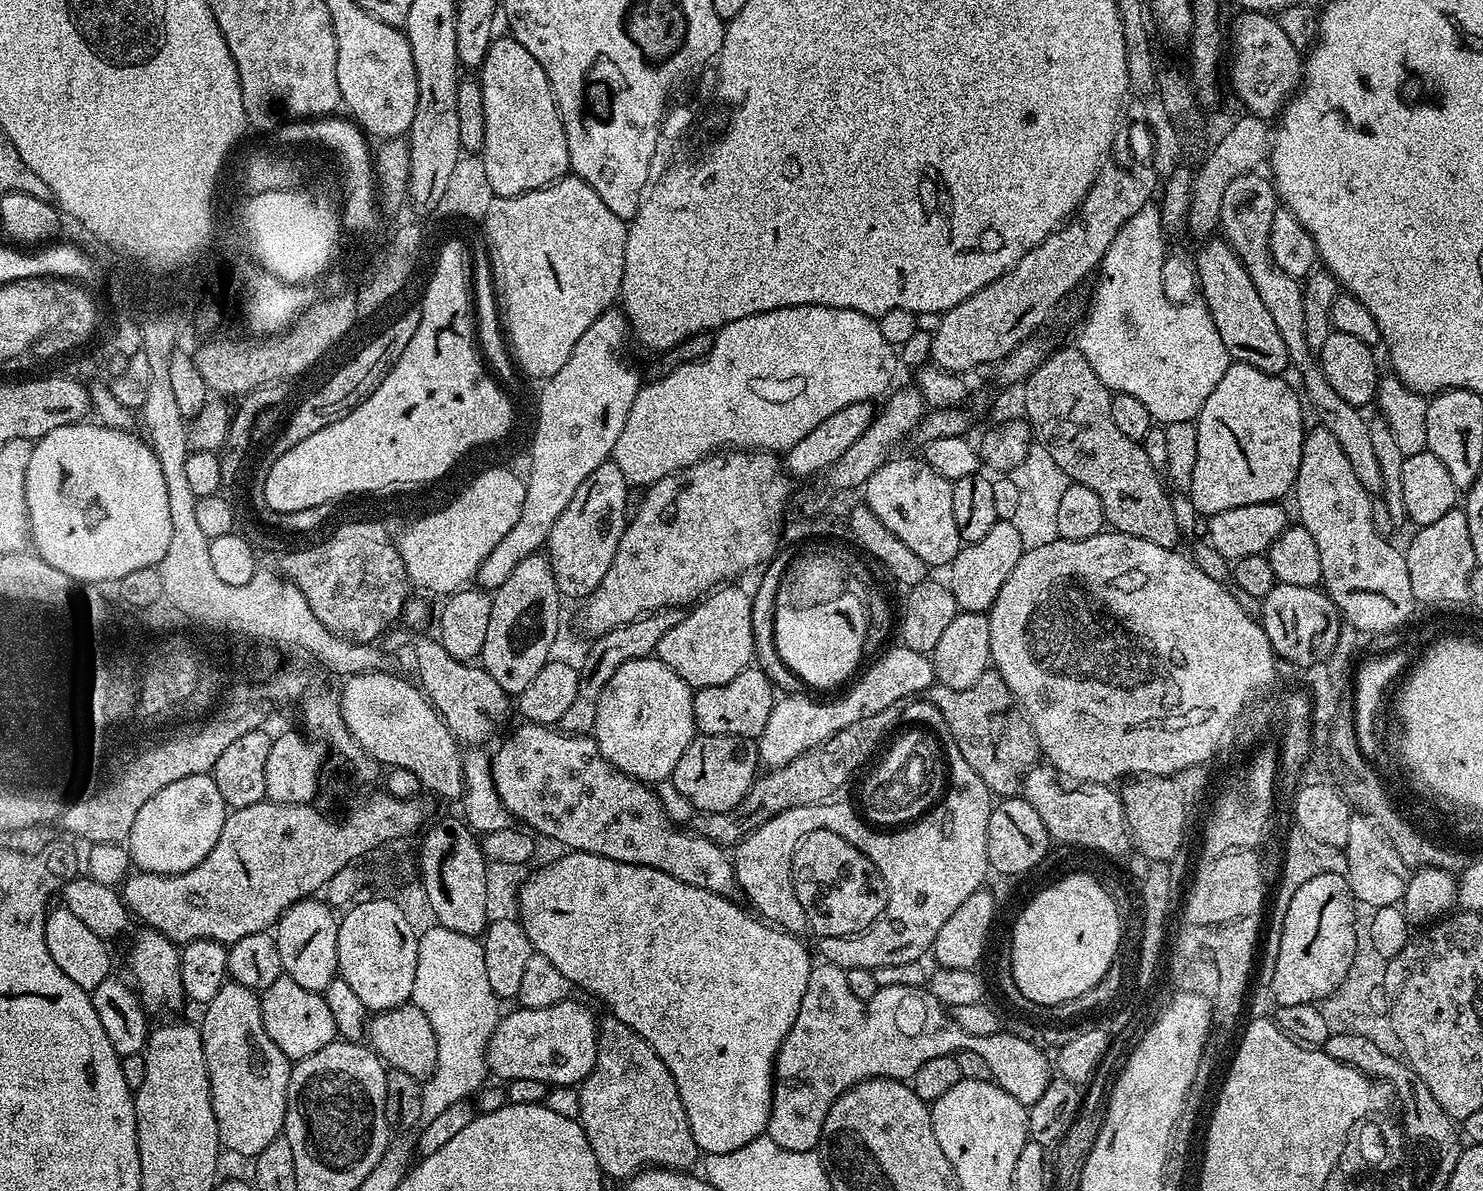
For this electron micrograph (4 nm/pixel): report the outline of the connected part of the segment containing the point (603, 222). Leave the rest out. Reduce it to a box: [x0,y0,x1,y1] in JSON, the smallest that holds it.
[482,174,628,378]

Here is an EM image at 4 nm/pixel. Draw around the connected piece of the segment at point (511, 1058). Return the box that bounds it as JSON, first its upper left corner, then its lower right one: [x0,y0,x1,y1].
[488,998,598,1086]

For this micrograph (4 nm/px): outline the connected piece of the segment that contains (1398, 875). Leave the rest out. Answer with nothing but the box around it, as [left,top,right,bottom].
[1344,816,1410,909]

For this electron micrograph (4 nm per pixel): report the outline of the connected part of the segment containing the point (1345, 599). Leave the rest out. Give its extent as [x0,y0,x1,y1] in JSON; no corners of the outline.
[1292,425,1416,633]

